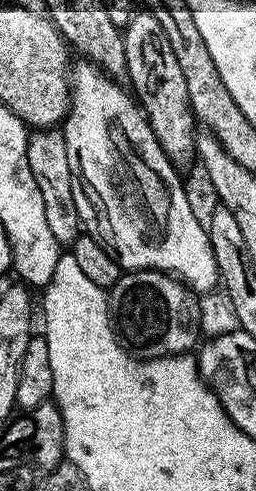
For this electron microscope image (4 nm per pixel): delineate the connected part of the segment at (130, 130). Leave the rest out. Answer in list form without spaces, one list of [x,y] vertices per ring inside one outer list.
[[[85,60],[79,61],[72,70],[72,85],[70,88],[70,112],[64,119],[64,133],[66,136],[66,147],[68,148],[68,168],[74,177],[74,199],[76,200],[76,212],[82,217],[83,227],[87,231],[93,232],[100,239],[103,246],[109,248],[114,257],[118,259],[118,265],[123,271],[132,270],[163,270],[165,274],[173,274],[182,279],[187,286],[195,291],[210,290],[213,286],[217,287],[220,282],[220,275],[216,268],[216,256],[212,252],[210,235],[207,227],[197,218],[195,207],[188,204],[188,191],[180,177],[179,171],[175,170],[174,165],[168,160],[166,153],[160,148],[152,128],[148,124],[146,115],[142,113],[137,101],[125,89],[121,90],[117,81],[106,77],[106,74],[99,70],[92,62]]]

